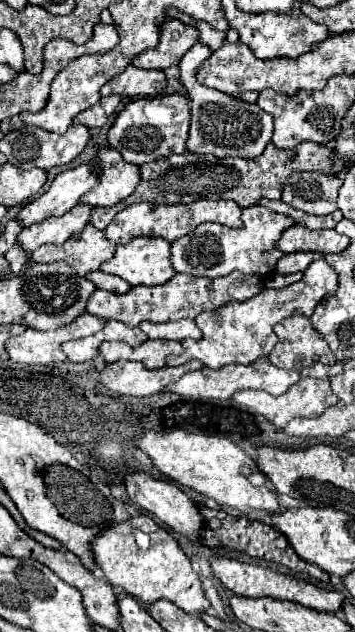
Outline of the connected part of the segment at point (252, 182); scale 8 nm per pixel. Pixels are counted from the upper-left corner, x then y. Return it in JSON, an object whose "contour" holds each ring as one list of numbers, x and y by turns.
{"contour":[[312,141,300,143,294,149,278,149,272,143,268,143,264,153,252,161,232,157,218,159,212,155,196,155,196,153,168,155,164,159,144,163,140,167,140,185,134,189,134,193,128,199,122,199,122,203,116,203,112,207,94,207,90,223,96,229,104,229,118,211,140,201,174,205,174,203,194,203,198,199,232,199,240,207,250,207,256,205,260,197,280,199,286,179,296,171,328,171,332,159,334,155,330,147]]}

